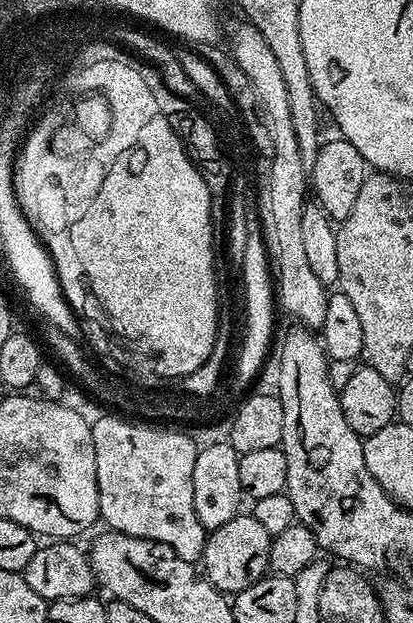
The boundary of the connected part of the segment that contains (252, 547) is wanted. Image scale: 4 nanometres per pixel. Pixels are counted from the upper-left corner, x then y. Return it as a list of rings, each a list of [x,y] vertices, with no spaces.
[[[253,515],[233,517],[231,521],[224,523],[224,527],[209,530],[206,546],[200,558],[206,580],[227,595],[252,587],[252,583],[267,576],[270,568],[271,540],[272,535],[264,531],[261,523],[256,523]]]

